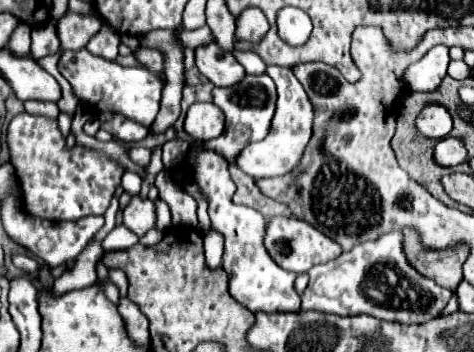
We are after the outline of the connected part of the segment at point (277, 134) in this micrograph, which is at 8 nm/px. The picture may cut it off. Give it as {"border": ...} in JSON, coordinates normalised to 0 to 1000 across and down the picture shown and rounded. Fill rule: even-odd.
{"border":[[[561,188],[561,210],[578,227],[582,250],[586,250],[586,290],[582,290],[582,324],[570,358],[570,381],[536,409],[523,409],[502,443],[498,443],[498,472],[519,489],[532,506],[565,506],[565,500],[595,500],[603,489],[612,489],[612,477],[620,477],[620,466],[629,466],[629,455],[637,449],[641,415],[654,398],[654,375],[658,375],[658,307],[654,307],[654,284],[637,250],[637,239],[624,227],[624,216],[616,210],[612,193],[595,193],[595,188]]]}

